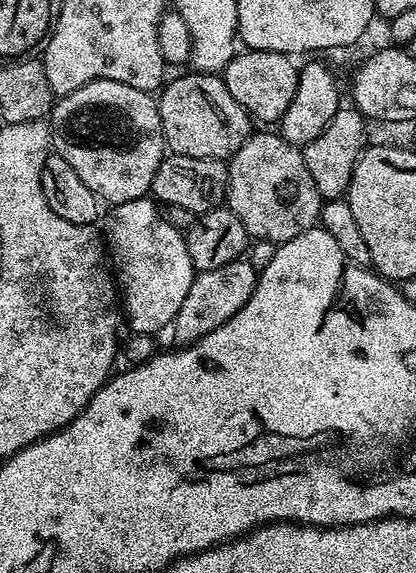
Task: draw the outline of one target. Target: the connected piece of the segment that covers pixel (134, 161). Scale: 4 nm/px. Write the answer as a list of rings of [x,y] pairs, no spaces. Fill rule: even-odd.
[[[95,80],[59,97],[53,103],[50,113],[50,144],[55,155],[66,158],[74,174],[78,174],[78,178],[82,178],[82,182],[86,182],[86,186],[90,186],[90,190],[94,190],[94,194],[109,205],[147,197],[155,172],[166,155],[157,101],[147,92],[134,90],[134,86],[126,86],[126,82],[113,80]]]

